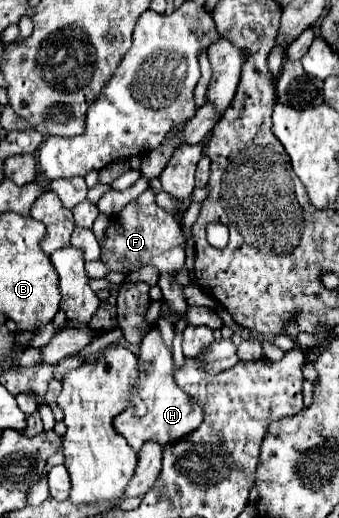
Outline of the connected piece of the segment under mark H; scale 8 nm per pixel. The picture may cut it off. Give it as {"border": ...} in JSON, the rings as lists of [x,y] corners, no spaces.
{"border":[[[152,327],[152,331],[142,341],[138,361],[140,361],[138,393],[146,405],[146,415],[134,417],[134,407],[128,407],[124,413],[120,413],[114,419],[116,431],[132,445],[132,449],[138,451],[142,447],[142,443],[146,443],[150,439],[166,445],[166,443],[174,443],[174,441],[186,437],[190,431],[198,429],[204,419],[202,407],[198,407],[198,403],[194,403],[194,399],[190,399],[190,395],[186,395],[174,383],[174,369],[176,369],[174,357],[172,357],[172,351],[166,347],[158,327]]]}

